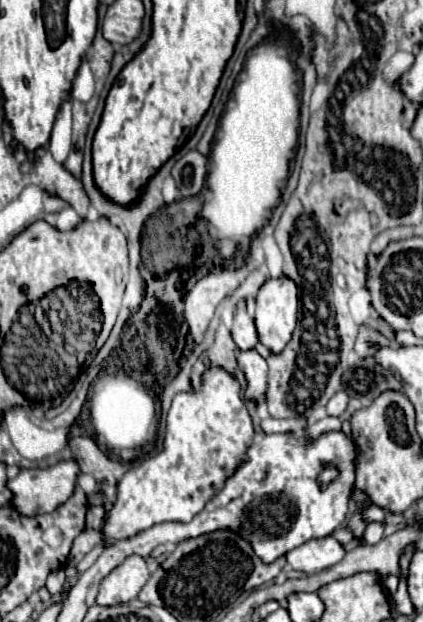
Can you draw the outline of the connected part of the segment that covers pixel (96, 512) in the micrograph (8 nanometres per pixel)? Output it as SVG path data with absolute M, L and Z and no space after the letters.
M104 504L90 506L86 514L86 530L98 530L102 526L102 518L104 518Z

